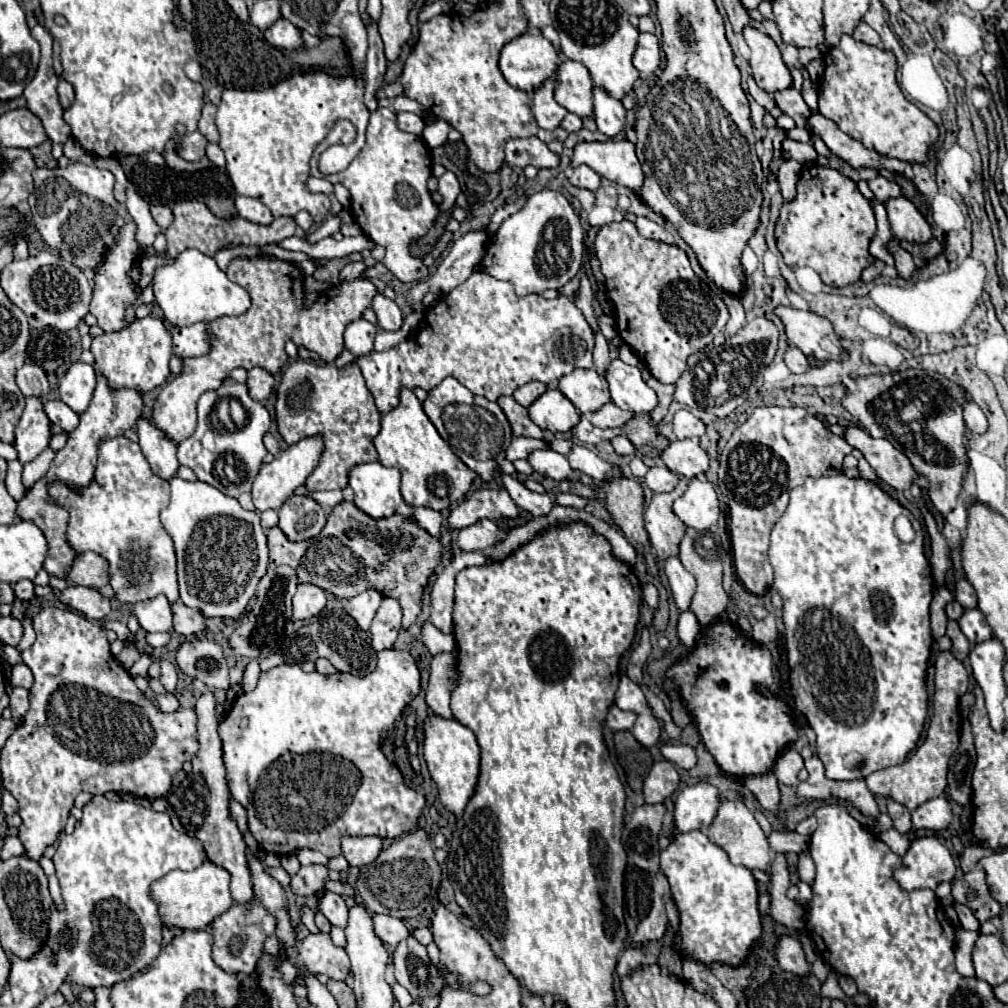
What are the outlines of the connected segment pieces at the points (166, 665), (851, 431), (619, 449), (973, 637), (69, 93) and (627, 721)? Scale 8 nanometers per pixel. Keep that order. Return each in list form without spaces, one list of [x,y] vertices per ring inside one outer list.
[[[162,658],[160,660],[160,668],[162,668],[162,676],[160,676],[162,686],[168,692],[174,692],[176,690],[176,682],[178,682],[178,668],[176,668],[176,664],[172,664],[166,658]]]
[[[858,426],[844,428],[844,440],[860,450],[872,470],[892,488],[906,492],[912,486],[912,480],[918,476],[910,464],[910,460],[896,450],[886,438],[872,438]]]
[[[620,434],[620,436],[612,438],[612,446],[614,446],[616,454],[620,454],[620,456],[632,456],[632,454],[636,452],[636,450],[634,450],[634,446],[632,446],[632,442],[630,442],[624,434]]]
[[[966,608],[962,612],[962,616],[958,618],[958,624],[960,624],[960,630],[964,632],[964,636],[972,644],[992,638],[992,630],[990,630],[986,618],[982,618],[982,612],[978,608]]]
[[[66,80],[58,82],[58,100],[62,102],[64,108],[68,108],[72,104],[72,100],[74,100],[74,90]]]
[[[616,704],[608,710],[608,718],[606,718],[606,726],[612,730],[630,730],[636,722],[636,714],[634,712],[624,712],[620,710]]]

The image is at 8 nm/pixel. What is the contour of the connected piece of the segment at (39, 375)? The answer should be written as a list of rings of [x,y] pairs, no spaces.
[[[24,364],[16,372],[16,382],[18,382],[18,388],[22,390],[22,394],[26,398],[28,396],[44,398],[50,392],[50,384],[46,380],[46,372],[38,364]]]

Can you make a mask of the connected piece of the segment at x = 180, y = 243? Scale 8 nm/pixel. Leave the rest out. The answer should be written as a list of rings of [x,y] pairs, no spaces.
[[[186,200],[186,202],[180,202],[172,208],[174,212],[174,222],[172,226],[164,232],[166,234],[166,240],[168,240],[168,246],[166,246],[166,252],[156,252],[152,246],[146,248],[146,254],[148,256],[156,256],[156,258],[174,258],[176,254],[180,254],[182,250],[188,250],[188,248],[196,248],[200,250],[202,254],[206,256],[214,256],[224,244],[230,244],[230,242],[236,242],[236,244],[246,244],[246,246],[264,246],[264,244],[276,244],[284,238],[290,238],[294,236],[296,232],[296,222],[288,216],[280,216],[280,218],[274,218],[274,222],[270,226],[258,226],[254,222],[246,222],[242,216],[232,216],[230,220],[226,218],[218,218],[214,216],[206,204],[198,202],[198,200]]]

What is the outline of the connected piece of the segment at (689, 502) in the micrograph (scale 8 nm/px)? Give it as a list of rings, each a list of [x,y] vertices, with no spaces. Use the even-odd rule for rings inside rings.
[[[694,478],[688,490],[674,502],[674,514],[690,528],[708,530],[718,522],[718,496],[712,482],[704,478]]]

